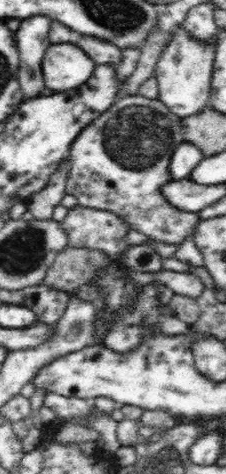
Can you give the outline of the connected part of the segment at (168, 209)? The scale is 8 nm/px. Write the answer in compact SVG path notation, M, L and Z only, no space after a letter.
M139 94L119 97L70 143L64 158L69 164L66 193L74 195L78 205L110 211L121 216L122 223L129 224L131 229L144 233L150 239L169 245L183 243L195 232L196 225L201 221L200 214L193 213L192 210L177 209L161 193L164 185L172 181L169 171L171 156L178 144L184 142L181 127L179 117L164 102L158 101L158 98L147 98Z

